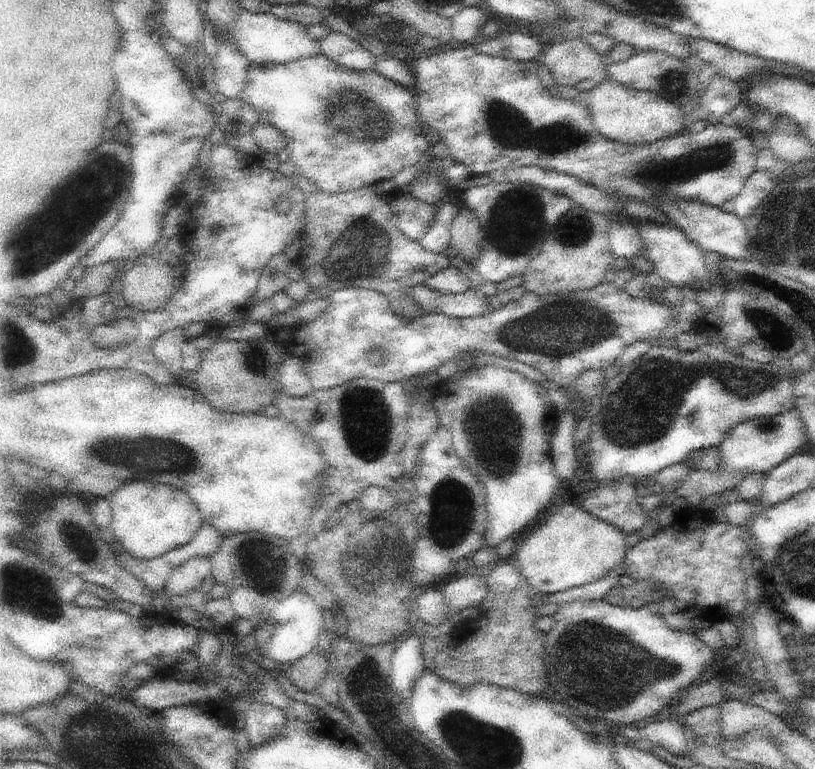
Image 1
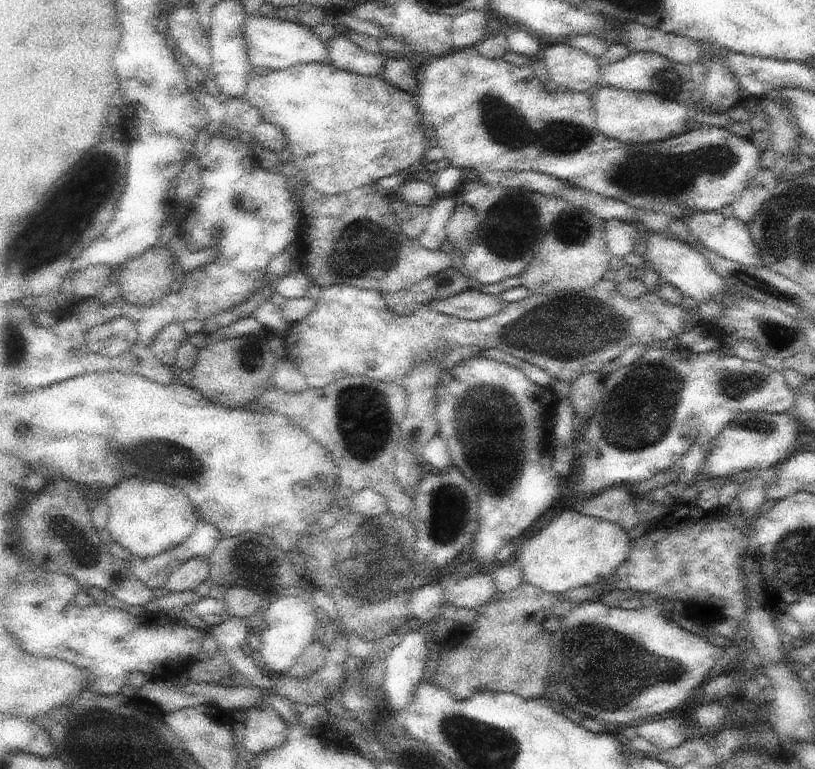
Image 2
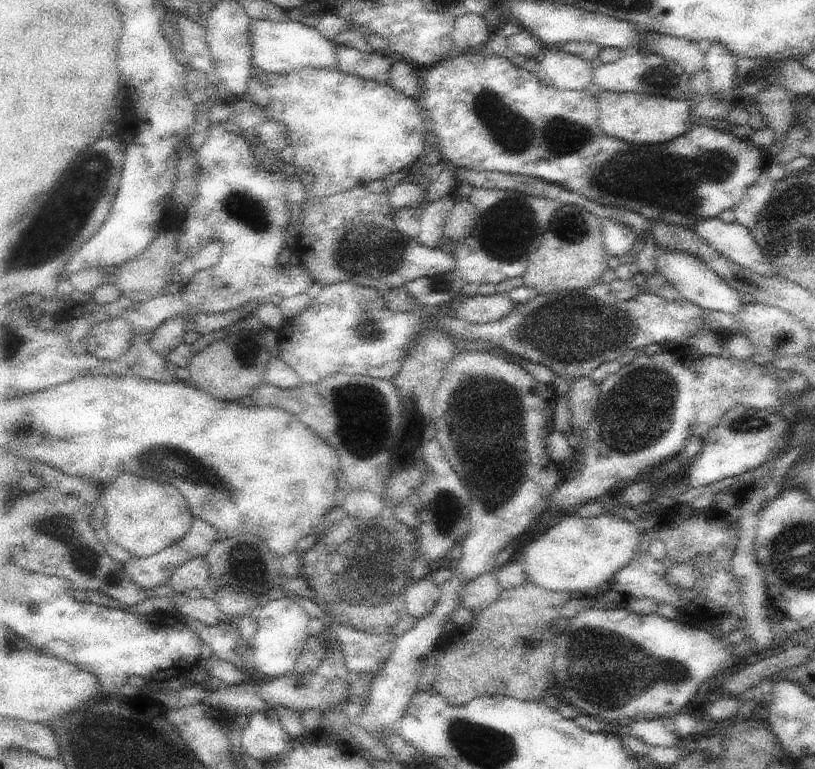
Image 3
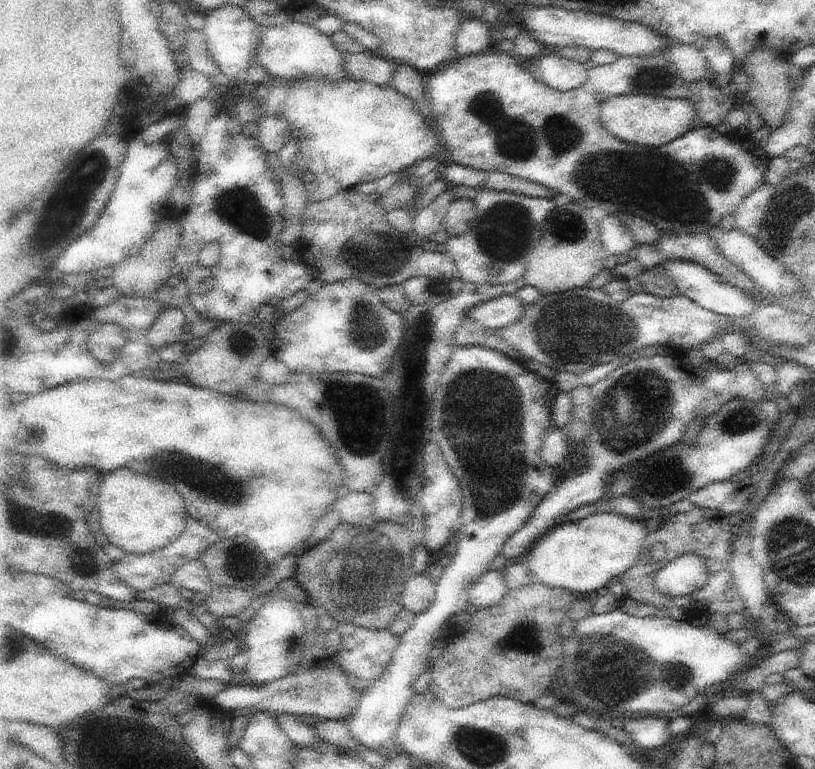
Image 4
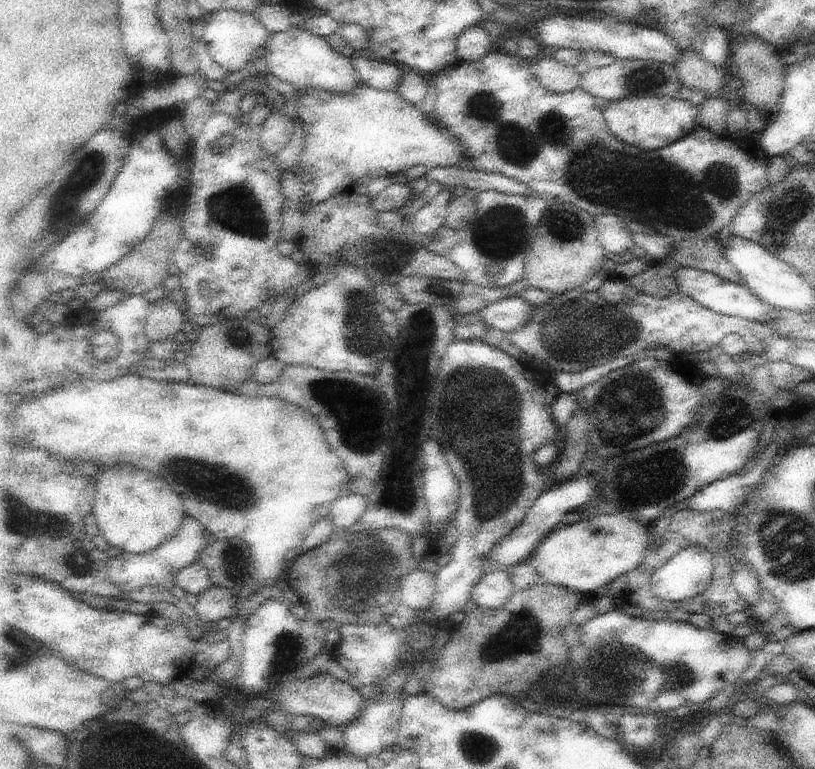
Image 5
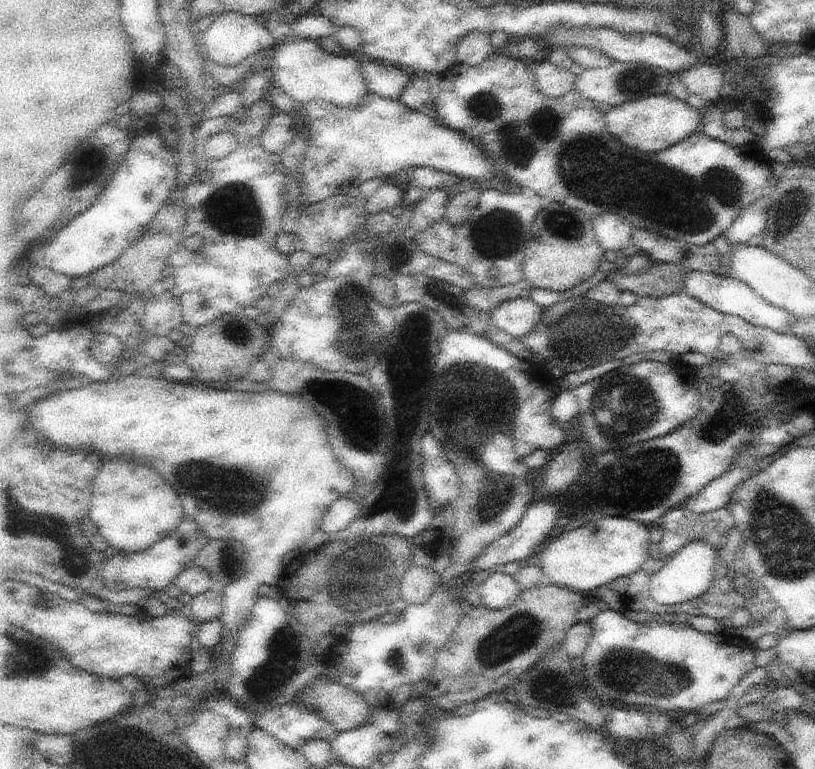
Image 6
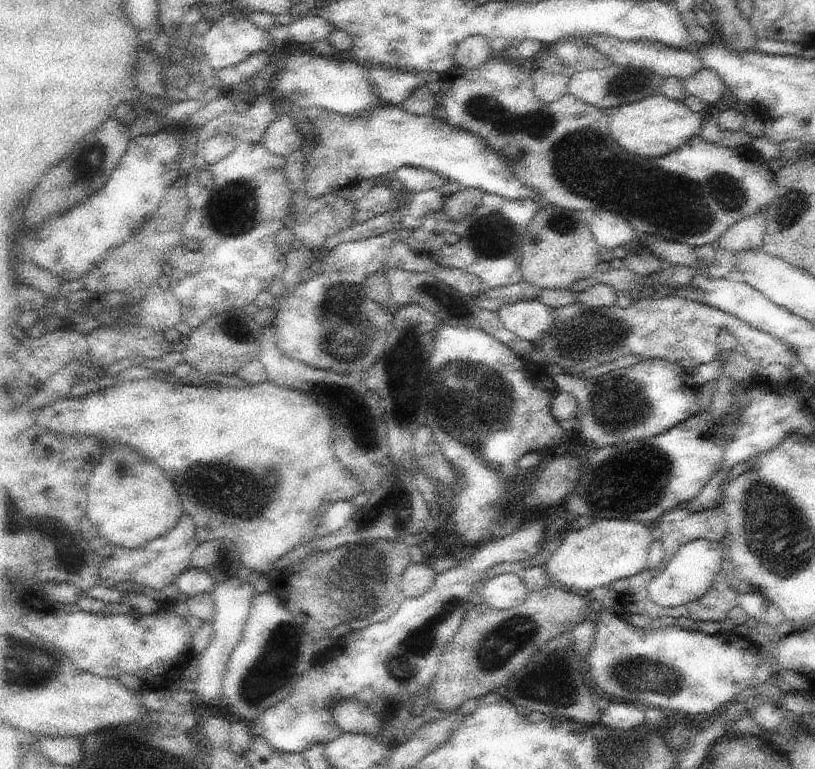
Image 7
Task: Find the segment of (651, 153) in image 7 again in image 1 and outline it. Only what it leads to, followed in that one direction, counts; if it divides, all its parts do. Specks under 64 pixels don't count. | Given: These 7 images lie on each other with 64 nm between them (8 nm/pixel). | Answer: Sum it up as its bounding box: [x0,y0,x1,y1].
[585,77,687,145]

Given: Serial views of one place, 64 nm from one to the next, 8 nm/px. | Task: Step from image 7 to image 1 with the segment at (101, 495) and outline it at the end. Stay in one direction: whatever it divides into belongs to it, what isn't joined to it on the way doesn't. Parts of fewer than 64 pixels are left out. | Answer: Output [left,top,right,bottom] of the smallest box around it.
[110,481,205,559]

